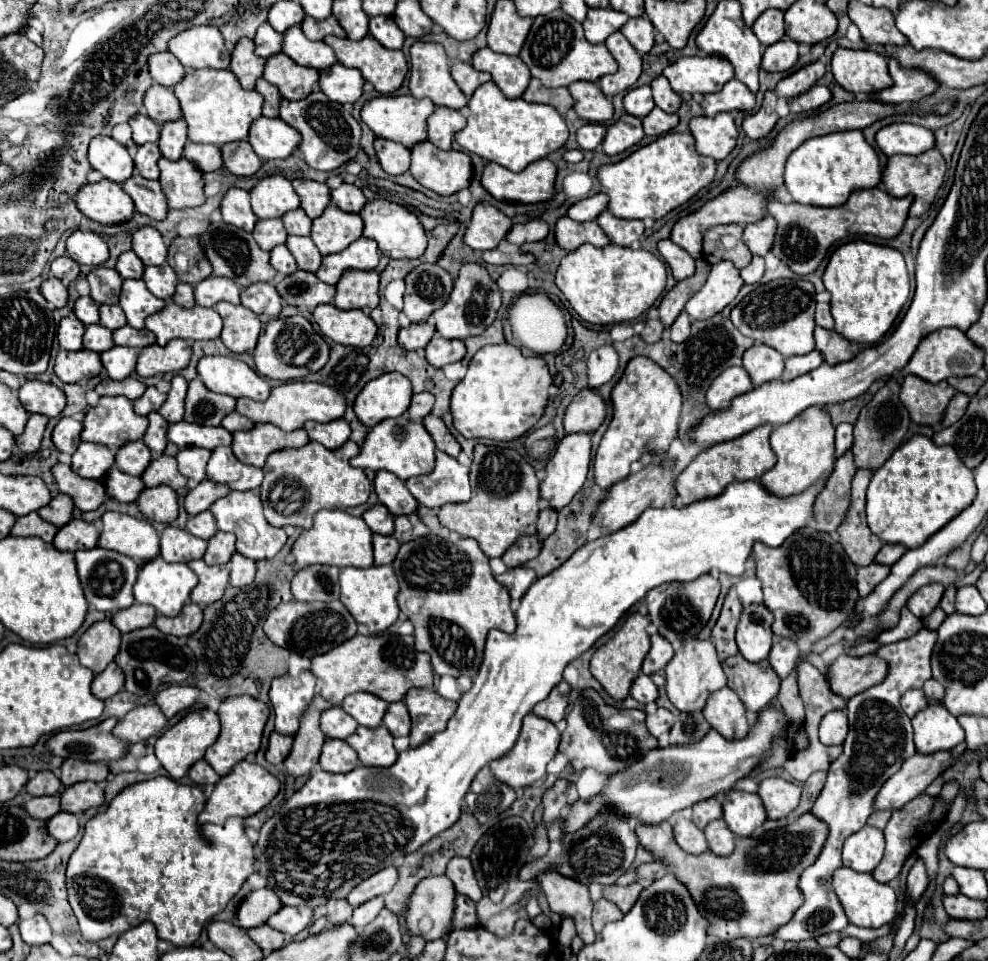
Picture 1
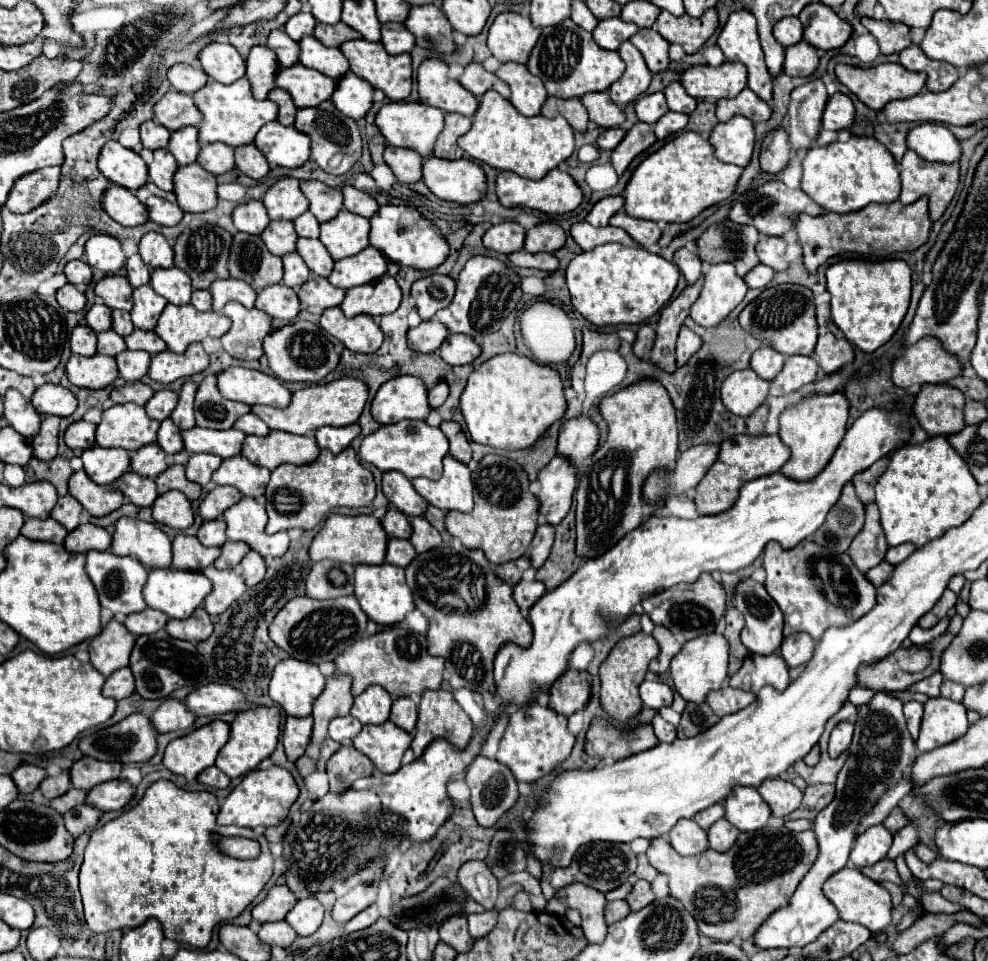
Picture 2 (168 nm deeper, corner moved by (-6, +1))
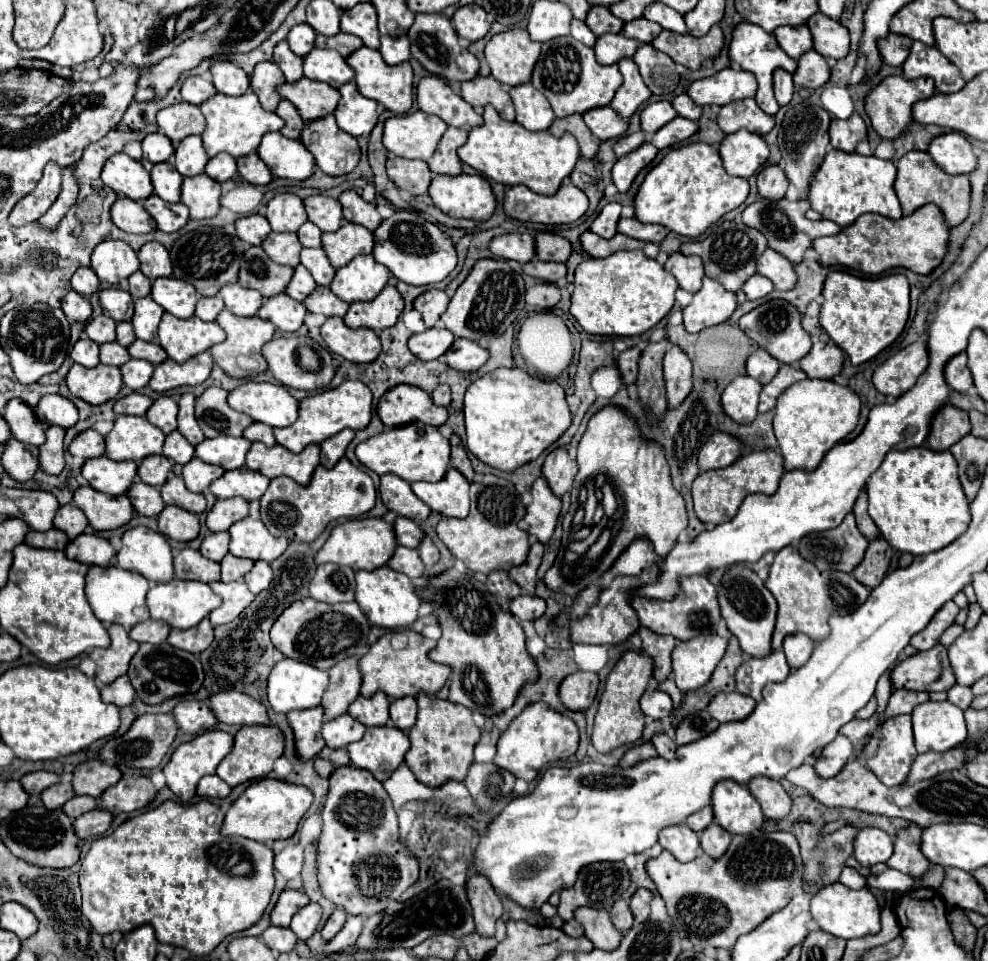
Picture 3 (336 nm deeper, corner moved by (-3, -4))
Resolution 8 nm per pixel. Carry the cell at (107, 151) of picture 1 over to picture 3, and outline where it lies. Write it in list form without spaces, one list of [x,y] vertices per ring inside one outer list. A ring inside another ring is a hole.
[[[124,152],[114,154],[106,162],[102,170],[102,182],[118,192],[118,196],[126,196],[132,200],[146,200],[154,192],[146,168]]]

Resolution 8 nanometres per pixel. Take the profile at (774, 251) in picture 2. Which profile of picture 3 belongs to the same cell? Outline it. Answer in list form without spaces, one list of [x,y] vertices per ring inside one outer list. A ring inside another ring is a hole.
[[[766,250],[758,262],[758,274],[772,280],[776,290],[792,290],[796,286],[796,272],[794,266],[776,250]]]

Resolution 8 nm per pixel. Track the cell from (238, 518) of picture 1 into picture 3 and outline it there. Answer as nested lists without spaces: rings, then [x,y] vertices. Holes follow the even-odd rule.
[[[244,518],[230,526],[230,552],[238,558],[250,558],[250,560],[264,560],[272,562],[276,560],[288,546],[286,538],[274,538],[268,528],[254,518]]]

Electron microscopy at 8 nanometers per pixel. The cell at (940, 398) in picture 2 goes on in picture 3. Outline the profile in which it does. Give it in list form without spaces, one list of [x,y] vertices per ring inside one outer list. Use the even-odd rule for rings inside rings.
[[[946,404],[932,420],[932,428],[930,434],[926,438],[926,444],[932,450],[944,452],[950,446],[954,446],[956,442],[960,442],[966,434],[970,434],[970,420],[968,420],[968,412],[954,408],[952,404]]]

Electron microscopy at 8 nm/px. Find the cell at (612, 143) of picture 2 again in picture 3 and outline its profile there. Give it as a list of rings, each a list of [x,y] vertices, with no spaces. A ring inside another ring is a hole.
[[[636,132],[636,134],[624,136],[624,138],[620,138],[618,144],[614,146],[614,152],[616,152],[616,156],[626,156],[626,154],[634,152],[636,148],[640,148],[646,140],[650,140],[650,136],[644,134],[644,132]]]

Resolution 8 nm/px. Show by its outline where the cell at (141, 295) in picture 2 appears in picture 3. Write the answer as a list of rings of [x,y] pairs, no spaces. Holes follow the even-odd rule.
[[[150,296],[148,298],[140,298],[140,300],[134,300],[132,326],[134,326],[136,336],[140,340],[148,340],[148,342],[154,340],[162,314],[164,314],[162,306],[158,306]]]

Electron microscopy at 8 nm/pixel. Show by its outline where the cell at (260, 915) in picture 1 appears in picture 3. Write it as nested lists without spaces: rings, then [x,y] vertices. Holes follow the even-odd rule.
[[[284,890],[270,914],[272,924],[276,926],[290,926],[292,916],[304,908],[310,902],[310,898],[302,890]]]

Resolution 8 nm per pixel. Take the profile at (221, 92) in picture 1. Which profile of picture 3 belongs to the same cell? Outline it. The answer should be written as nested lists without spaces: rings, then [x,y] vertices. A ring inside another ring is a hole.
[[[248,90],[244,96],[236,96],[236,98],[216,94],[208,102],[200,104],[200,110],[202,110],[202,114],[206,116],[206,122],[208,122],[208,126],[202,134],[204,148],[206,148],[208,156],[216,156],[220,152],[228,152],[234,158],[254,154],[258,150],[264,134],[278,132],[278,130],[284,128],[284,120],[276,112],[266,112],[260,106],[258,96],[252,90]]]

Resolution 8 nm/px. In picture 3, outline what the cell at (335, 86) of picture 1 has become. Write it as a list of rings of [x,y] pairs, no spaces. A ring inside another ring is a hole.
[[[354,82],[344,84],[340,94],[340,106],[334,112],[338,126],[354,138],[370,134],[378,122],[378,104],[370,98],[364,98]]]

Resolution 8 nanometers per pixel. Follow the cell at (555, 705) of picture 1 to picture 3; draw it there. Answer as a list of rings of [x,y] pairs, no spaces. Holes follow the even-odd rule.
[[[574,672],[564,678],[560,686],[560,698],[570,710],[586,710],[598,692],[598,674],[596,672]]]

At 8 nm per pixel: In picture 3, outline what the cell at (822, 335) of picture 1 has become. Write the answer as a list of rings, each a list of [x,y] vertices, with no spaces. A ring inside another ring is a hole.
[[[816,342],[800,360],[800,370],[804,370],[808,378],[832,378],[840,374],[842,362],[844,354],[836,344]]]

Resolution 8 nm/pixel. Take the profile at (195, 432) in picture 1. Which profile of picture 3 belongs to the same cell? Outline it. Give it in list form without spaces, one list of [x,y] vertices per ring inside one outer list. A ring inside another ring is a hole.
[[[218,436],[212,440],[204,440],[200,446],[196,446],[196,456],[208,464],[222,466],[224,470],[236,470],[244,466],[244,458],[250,446],[252,442],[246,438]]]

